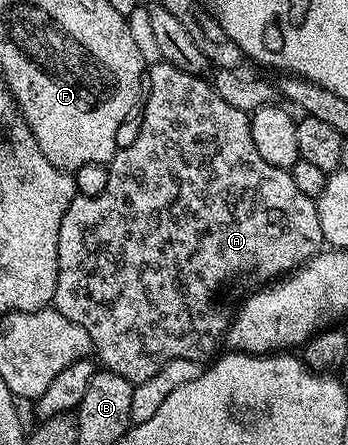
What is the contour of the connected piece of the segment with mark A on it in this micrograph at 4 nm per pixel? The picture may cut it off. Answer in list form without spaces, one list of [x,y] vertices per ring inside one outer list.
[[[160,60],[150,63],[146,67],[145,78],[149,85],[142,103],[143,119],[139,122],[139,131],[127,147],[124,145],[116,149],[114,158],[107,166],[109,184],[105,184],[105,192],[97,196],[76,193],[61,220],[61,232],[57,236],[59,271],[53,303],[53,308],[61,312],[65,320],[73,320],[73,324],[81,324],[81,328],[89,332],[94,357],[101,363],[102,369],[117,372],[117,376],[125,376],[125,380],[132,384],[149,380],[149,376],[161,372],[161,368],[165,368],[169,360],[203,360],[207,349],[215,342],[214,336],[207,333],[219,322],[219,298],[225,297],[226,294],[231,298],[241,297],[240,299],[250,295],[256,288],[280,276],[286,276],[295,267],[308,262],[324,245],[321,224],[317,221],[315,199],[305,196],[305,192],[297,189],[290,170],[277,168],[261,157],[261,152],[257,152],[257,144],[253,144],[251,119],[245,112],[225,104],[225,100],[217,96],[214,85],[208,79],[206,82],[206,77],[181,72],[181,68],[168,62]]]

